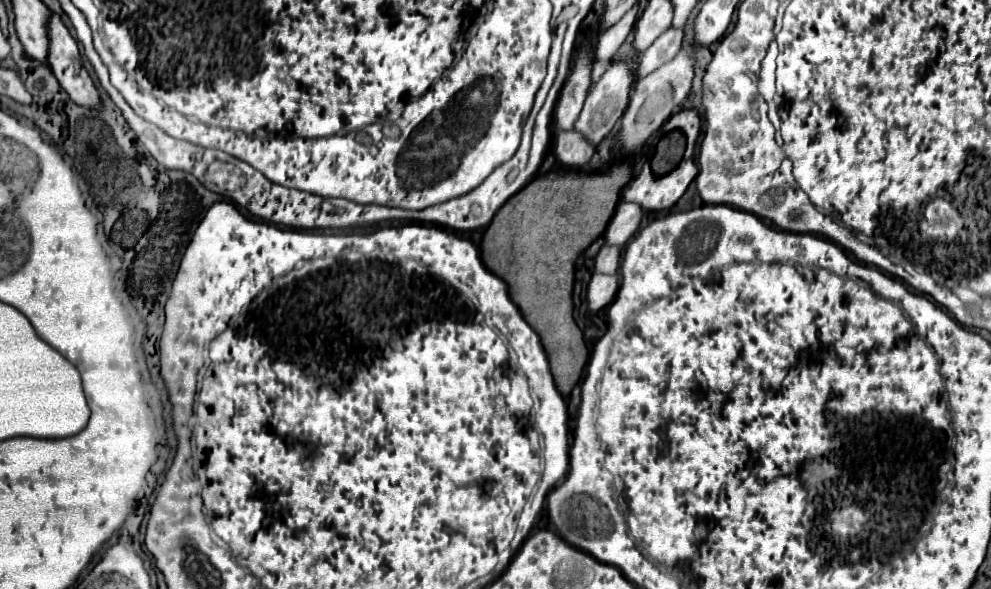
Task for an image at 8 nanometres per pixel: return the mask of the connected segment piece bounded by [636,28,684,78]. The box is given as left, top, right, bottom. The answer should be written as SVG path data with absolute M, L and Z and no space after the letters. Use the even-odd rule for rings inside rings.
M668 28L664 34L660 34L656 38L656 42L644 50L642 58L640 58L640 66L636 70L638 78L644 78L648 72L656 70L658 66L662 66L664 62L672 60L684 42L684 30L682 28Z

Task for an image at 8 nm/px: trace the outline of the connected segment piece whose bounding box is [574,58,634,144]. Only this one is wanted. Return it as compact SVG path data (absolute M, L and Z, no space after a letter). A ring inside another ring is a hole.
M616 58L612 60L610 68L602 74L602 78L592 86L584 108L576 120L576 130L584 132L592 144L600 144L616 126L616 122L622 118L628 102L630 102L630 94L632 94L632 84L634 84L634 74L630 68L630 62L624 58Z

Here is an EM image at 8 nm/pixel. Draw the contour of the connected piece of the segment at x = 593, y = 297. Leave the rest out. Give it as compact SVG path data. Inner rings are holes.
M594 274L588 284L588 312L598 312L608 306L618 292L616 274Z

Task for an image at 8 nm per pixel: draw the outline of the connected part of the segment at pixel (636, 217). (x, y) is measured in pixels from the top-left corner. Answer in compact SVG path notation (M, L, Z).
M620 202L616 208L616 214L612 216L604 238L608 244L628 244L628 240L636 234L638 226L642 222L642 206L634 202Z

